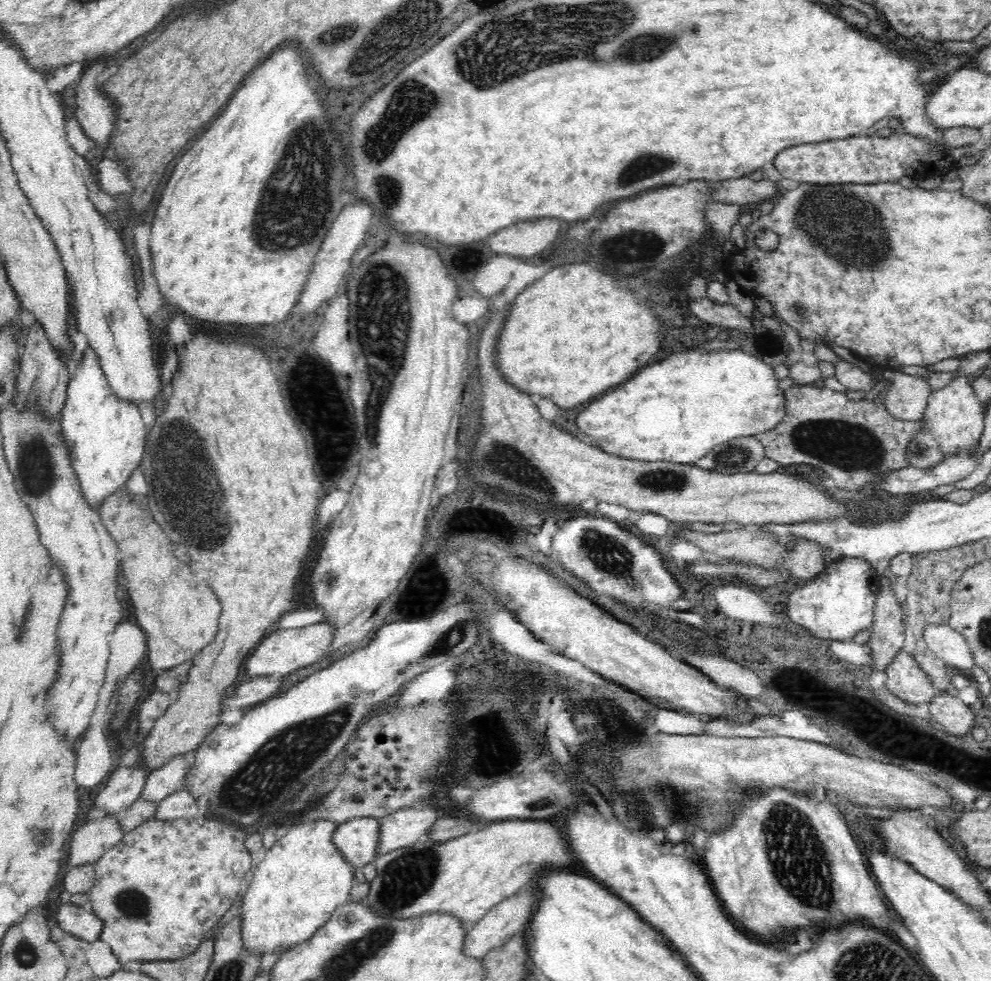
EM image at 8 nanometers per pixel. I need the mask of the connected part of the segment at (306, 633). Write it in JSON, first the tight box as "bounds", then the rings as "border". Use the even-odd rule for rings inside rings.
{"bounds":[245,622,336,678],"border":[[[322,622],[304,626],[304,628],[270,631],[245,660],[246,678],[266,676],[274,672],[292,674],[292,672],[298,672],[304,666],[312,666],[323,656],[330,657],[332,652],[330,652],[329,646],[335,632],[336,630],[331,624]]]}

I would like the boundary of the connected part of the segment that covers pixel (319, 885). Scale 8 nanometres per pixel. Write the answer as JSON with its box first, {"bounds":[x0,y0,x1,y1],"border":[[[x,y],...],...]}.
{"bounds":[240,821,356,954],"border":[[[311,821],[310,823],[301,823],[300,825],[291,826],[286,832],[286,836],[277,840],[266,852],[264,860],[262,860],[256,868],[252,876],[252,882],[247,888],[246,893],[242,899],[242,906],[240,906],[240,915],[242,917],[241,939],[244,948],[252,954],[270,954],[271,952],[284,953],[294,946],[308,940],[318,929],[322,928],[327,920],[330,920],[331,915],[337,910],[338,906],[350,900],[350,889],[356,884],[354,879],[354,866],[346,862],[346,858],[342,857],[342,853],[333,843],[333,832],[336,830],[338,824],[333,821]]]}

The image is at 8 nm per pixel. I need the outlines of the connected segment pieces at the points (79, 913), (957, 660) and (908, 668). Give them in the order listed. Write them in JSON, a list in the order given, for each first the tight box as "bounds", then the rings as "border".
[{"bounds":[55,902,104,943],"border":[[[71,902],[61,905],[55,919],[58,927],[88,943],[98,939],[104,924],[89,905],[76,906]]]},{"bounds":[923,623,974,669],"border":[[[948,623],[928,624],[923,633],[926,645],[945,667],[966,669],[974,666],[974,657],[968,641]]]},{"bounds":[884,650,939,705],"border":[[[901,650],[884,671],[888,690],[906,703],[926,705],[939,693],[910,653]]]}]

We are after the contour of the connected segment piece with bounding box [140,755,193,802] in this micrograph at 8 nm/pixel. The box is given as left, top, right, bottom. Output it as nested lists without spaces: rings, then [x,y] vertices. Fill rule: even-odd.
[[[176,755],[160,768],[151,769],[140,799],[160,802],[179,791],[183,788],[185,776],[192,765],[193,761],[189,755]]]

